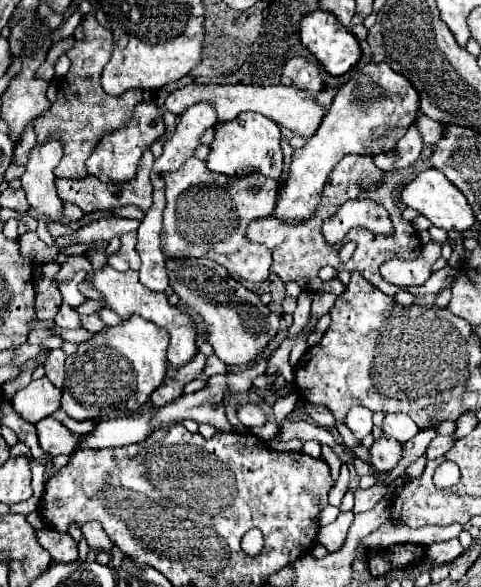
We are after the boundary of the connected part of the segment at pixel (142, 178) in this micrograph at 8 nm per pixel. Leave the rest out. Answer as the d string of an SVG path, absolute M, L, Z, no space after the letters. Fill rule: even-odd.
M146 150L144 158L140 160L136 178L132 182L126 182L126 184L104 184L104 182L100 182L98 178L92 178L92 176L86 176L82 180L58 178L56 190L58 190L58 196L64 202L76 204L86 214L96 212L96 210L114 210L114 208L122 208L122 206L138 206L142 212L148 212L148 208L152 206L152 184L150 184L152 162L154 162L154 156L152 156L150 150Z

